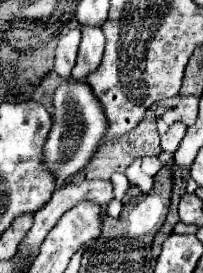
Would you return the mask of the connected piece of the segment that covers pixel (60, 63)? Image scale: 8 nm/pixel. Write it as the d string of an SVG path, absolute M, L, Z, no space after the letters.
M70 30L66 36L60 38L58 46L56 46L56 58L54 58L54 70L62 76L62 78L70 78L70 72L74 68L76 62L76 52L78 52L78 44L80 44L80 30Z

